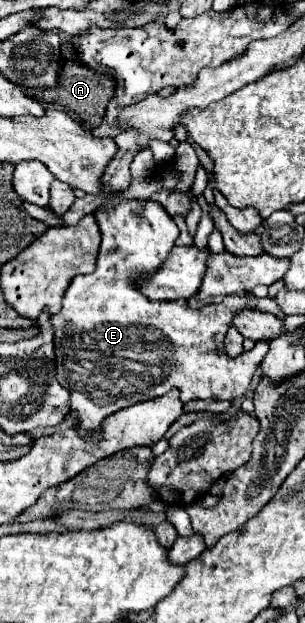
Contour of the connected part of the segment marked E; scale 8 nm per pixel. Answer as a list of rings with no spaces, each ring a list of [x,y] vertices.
[[[136,199],[120,203],[110,213],[96,213],[102,243],[96,271],[90,275],[78,275],[66,289],[60,313],[52,315],[54,329],[54,359],[56,359],[56,379],[64,389],[70,389],[70,411],[76,413],[78,435],[86,441],[96,441],[102,423],[120,409],[132,407],[136,403],[154,399],[168,389],[180,391],[180,401],[188,403],[194,399],[228,399],[234,401],[242,397],[252,381],[256,367],[269,350],[270,341],[255,343],[252,350],[237,358],[230,358],[224,351],[224,335],[232,325],[238,311],[250,309],[246,297],[230,295],[218,305],[206,305],[202,309],[190,309],[188,301],[150,301],[136,287],[134,279],[156,271],[168,257],[180,231],[172,217],[166,217],[162,205],[148,201],[148,209],[140,213],[136,209]]]

